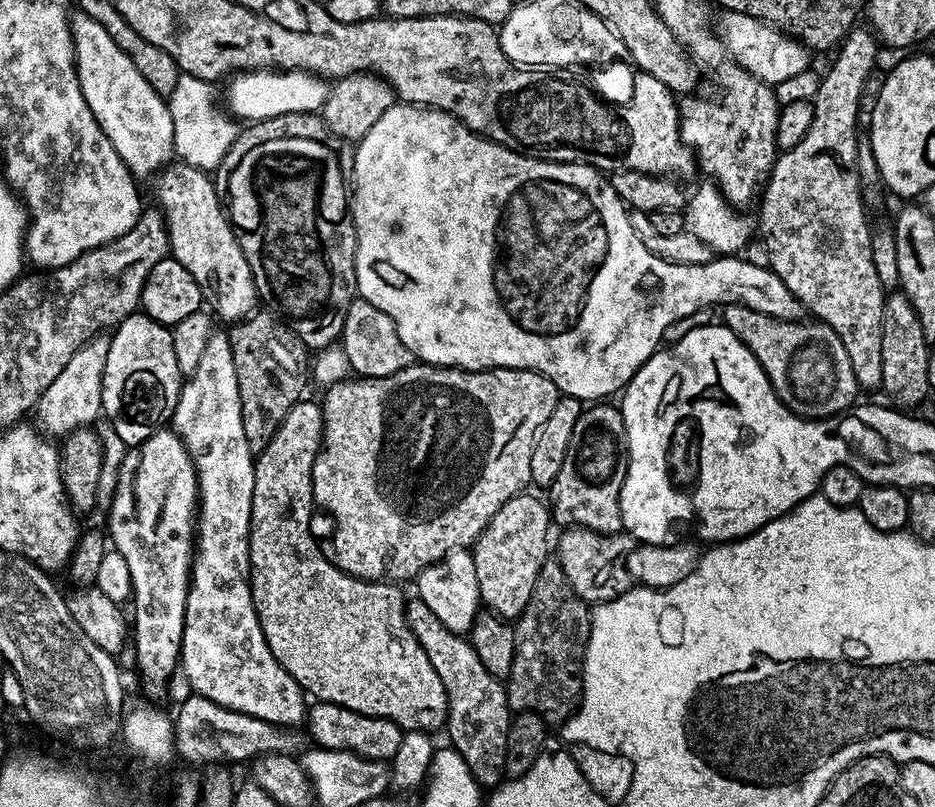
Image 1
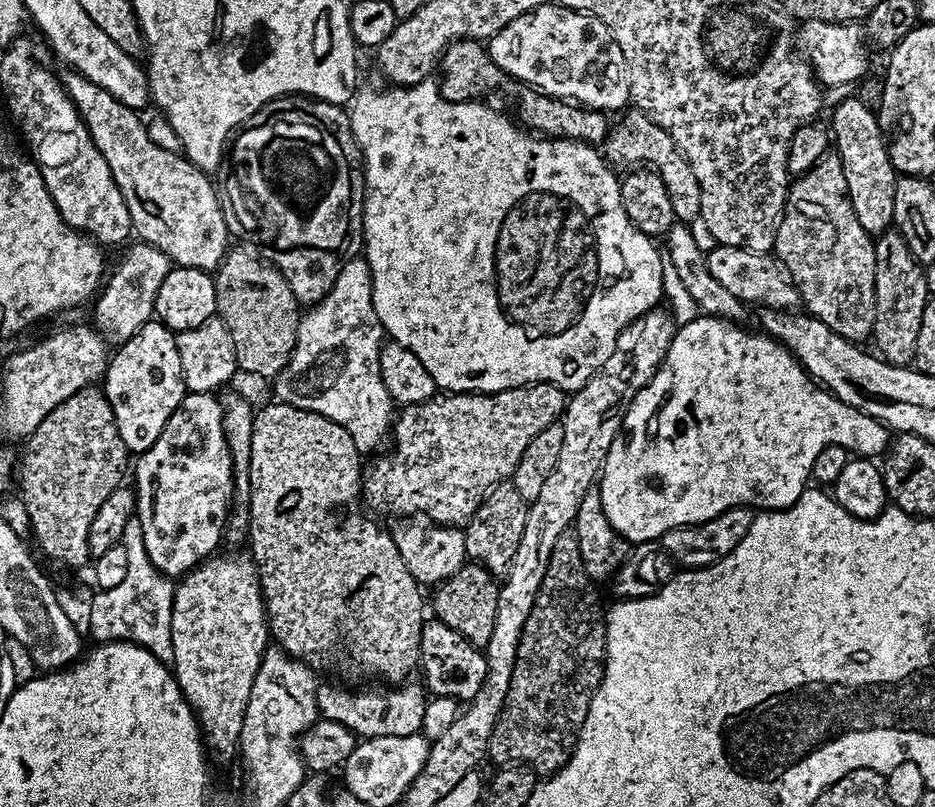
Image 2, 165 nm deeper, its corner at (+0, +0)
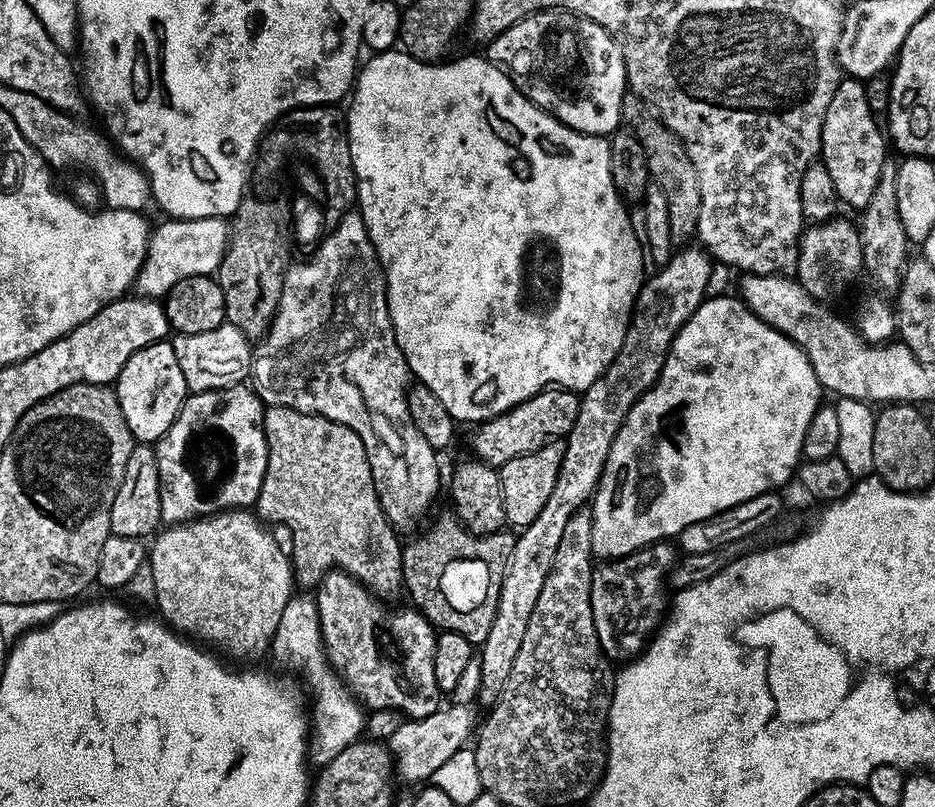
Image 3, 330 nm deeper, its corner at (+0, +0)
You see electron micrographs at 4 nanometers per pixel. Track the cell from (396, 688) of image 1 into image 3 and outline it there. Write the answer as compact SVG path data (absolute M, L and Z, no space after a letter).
M268 406L264 409L264 437L266 438L266 442L268 443L268 461L266 462L266 474L262 478L262 490L258 494L258 498L256 499L254 508L258 513L261 521L269 522L268 520L273 520L274 523L280 524L284 523L286 527L292 531L292 548L290 544L290 559L292 562L292 567L294 569L294 580L297 585L300 584L301 589L304 590L312 590L319 585L320 580L327 572L331 572L333 570L339 570L341 572L348 572L353 576L356 580L359 580L361 584L365 584L369 590L371 590L374 595L381 598L389 598L388 596L392 596L396 591L401 591L404 588L404 571L402 570L402 558L400 557L402 551L402 540L399 540L397 529L393 528L391 524L389 524L388 519L386 518L386 514L382 510L382 506L380 505L380 499L378 498L378 494L374 490L374 478L370 474L370 462L368 461L368 455L366 454L366 446L362 442L362 438L357 434L354 430L350 430L344 424L339 424L338 422L334 422L333 420L327 420L324 416L317 416L311 412L300 412L296 408L277 408L275 406Z

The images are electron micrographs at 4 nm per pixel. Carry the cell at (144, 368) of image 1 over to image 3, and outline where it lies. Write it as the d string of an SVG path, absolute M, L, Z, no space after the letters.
M171 343L147 344L126 362L120 376L114 381L116 397L122 406L122 414L130 426L133 437L140 442L155 442L162 439L175 422L180 407L189 395L186 378L174 358Z

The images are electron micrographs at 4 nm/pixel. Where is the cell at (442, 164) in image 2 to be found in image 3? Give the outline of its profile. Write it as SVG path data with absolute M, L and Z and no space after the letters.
M389 50L369 55L369 60L363 61L358 75L354 80L354 91L351 93L352 105L346 108L346 123L348 126L348 145L350 146L350 158L356 175L356 204L361 218L366 222L366 230L370 234L370 242L380 259L380 265L384 268L384 280L388 284L388 313L392 319L392 329L396 335L398 346L408 363L408 371L419 383L426 385L438 397L438 402L446 406L446 410L457 422L469 420L472 426L479 425L485 420L493 420L501 416L514 406L526 402L530 397L537 396L545 388L566 388L577 394L582 394L592 383L597 380L610 366L610 362L618 354L622 342L626 338L628 322L632 319L632 309L636 302L636 294L640 290L642 275L640 267L643 266L645 257L642 255L642 240L632 229L632 220L628 217L625 201L616 191L612 175L610 174L610 150L608 140L603 136L591 136L585 132L576 132L568 128L560 120L555 120L549 112L543 112L534 102L530 102L516 88L512 77L500 67L499 64L480 56L464 56L461 60L449 59L447 62L429 62L414 58L403 50Z

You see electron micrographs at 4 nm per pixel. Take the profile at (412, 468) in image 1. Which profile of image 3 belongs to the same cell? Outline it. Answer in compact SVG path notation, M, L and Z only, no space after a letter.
M558 387L545 388L537 396L514 406L493 420L485 420L475 429L472 436L472 448L477 457L485 464L499 466L510 462L510 458L518 458L522 454L530 454L543 444L555 440L564 440L574 426L574 418L578 418L580 396L577 393Z

